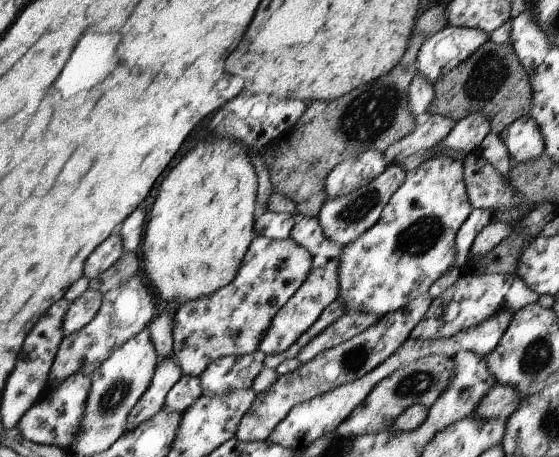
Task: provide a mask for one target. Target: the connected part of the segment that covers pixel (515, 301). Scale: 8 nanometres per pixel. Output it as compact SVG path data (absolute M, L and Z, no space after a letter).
M464 273L445 292L432 299L431 308L427 310L423 320L412 329L410 338L435 341L456 337L498 315L499 311L507 309L507 312L513 315L538 300L539 294L536 294L536 291L533 291L516 273Z

